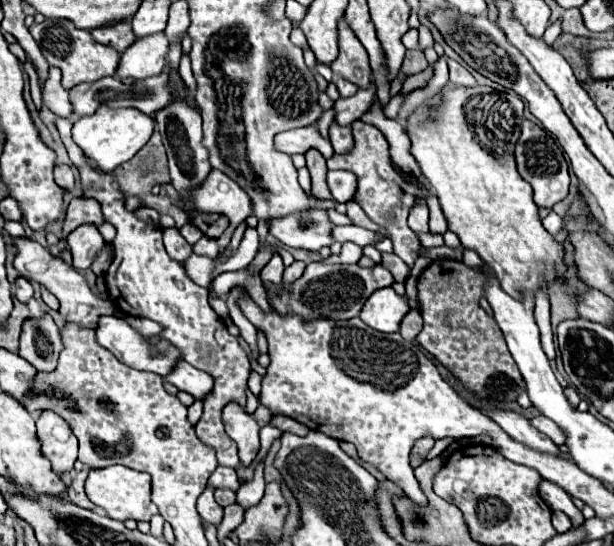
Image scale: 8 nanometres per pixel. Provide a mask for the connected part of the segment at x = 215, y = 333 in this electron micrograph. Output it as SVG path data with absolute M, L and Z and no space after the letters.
M55 121L55 127L61 135L63 145L67 147L71 163L79 169L81 175L81 187L85 199L95 199L101 203L103 219L111 223L117 231L113 239L113 253L115 259L105 275L109 299L121 309L125 315L133 317L147 317L163 325L161 337L171 341L181 353L183 359L209 373L215 379L215 389L211 391L211 397L203 401L205 411L199 423L195 425L197 437L217 449L217 461L219 465L239 465L239 457L235 451L235 441L225 433L221 411L227 403L237 403L239 407L245 407L245 393L247 393L247 381L251 373L251 363L247 357L247 351L241 347L239 339L229 335L225 323L215 315L215 311L207 303L209 291L191 283L187 279L187 273L183 273L183 265L173 261L161 241L161 227L149 225L141 221L135 213L125 209L125 195L117 183L117 179L111 173L101 173L93 169L85 153L73 143L71 139L71 121Z

